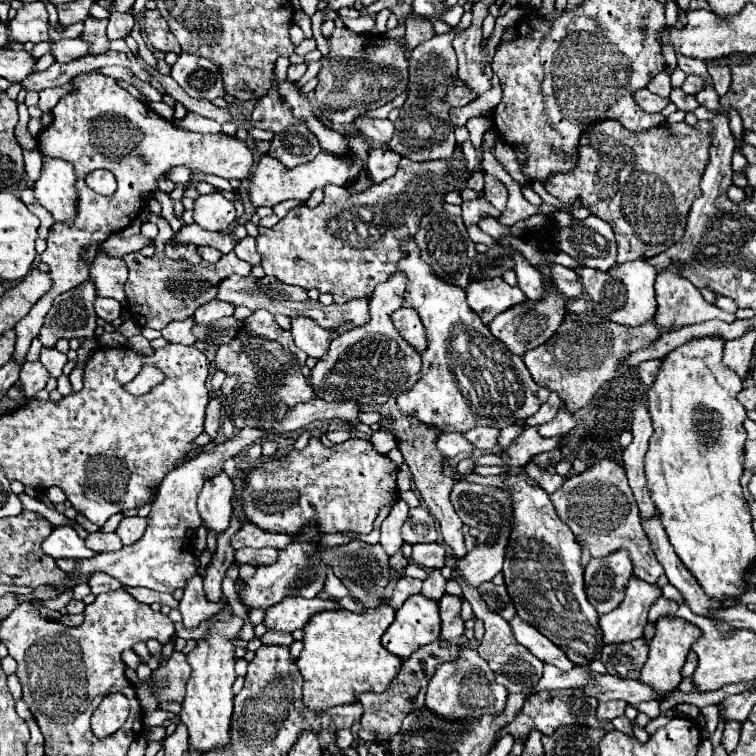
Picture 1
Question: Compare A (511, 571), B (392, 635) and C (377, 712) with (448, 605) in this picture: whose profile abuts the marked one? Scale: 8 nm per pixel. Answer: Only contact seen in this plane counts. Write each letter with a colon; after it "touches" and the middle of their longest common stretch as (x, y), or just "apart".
A: apart
B: touches (440, 619)
C: touches (448, 640)

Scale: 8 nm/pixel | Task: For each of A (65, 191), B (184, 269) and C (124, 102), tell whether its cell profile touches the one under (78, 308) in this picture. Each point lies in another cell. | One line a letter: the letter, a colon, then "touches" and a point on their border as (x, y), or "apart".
A: apart
B: apart
C: touches (54, 300)

